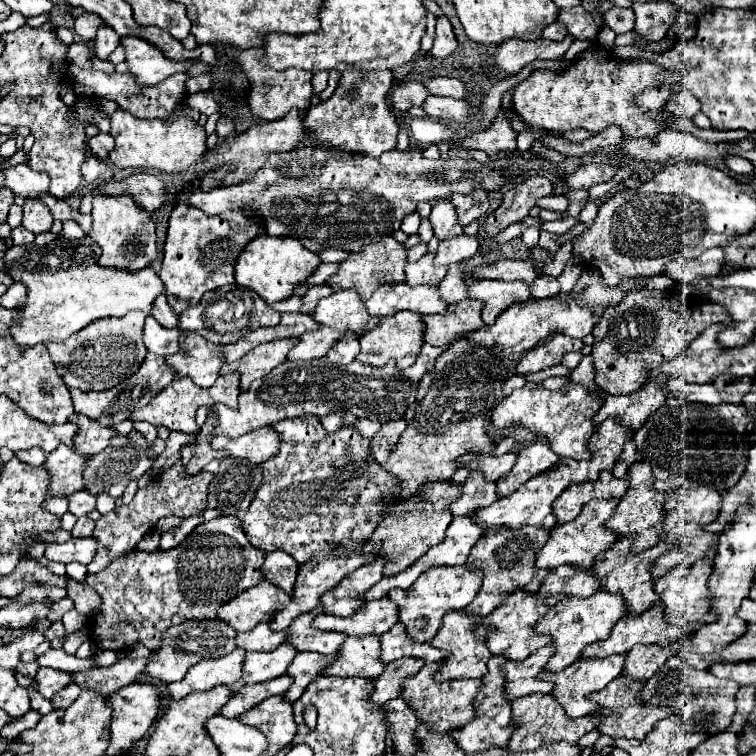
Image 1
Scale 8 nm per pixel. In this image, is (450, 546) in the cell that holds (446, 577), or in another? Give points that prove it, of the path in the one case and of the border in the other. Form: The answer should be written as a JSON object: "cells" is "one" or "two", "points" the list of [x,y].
{"cells":"two","points":[[388,597],[388,594],[393,589],[401,588],[407,590],[411,588],[412,584],[430,568],[460,567],[465,565]]}

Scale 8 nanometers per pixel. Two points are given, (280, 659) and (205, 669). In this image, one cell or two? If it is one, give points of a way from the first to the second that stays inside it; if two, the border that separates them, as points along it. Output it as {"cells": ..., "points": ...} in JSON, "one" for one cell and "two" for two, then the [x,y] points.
{"cells":"two","points":[[229,685],[233,684],[233,681],[237,681],[237,679],[241,677],[241,663],[244,663],[244,658],[246,657],[247,653]]}

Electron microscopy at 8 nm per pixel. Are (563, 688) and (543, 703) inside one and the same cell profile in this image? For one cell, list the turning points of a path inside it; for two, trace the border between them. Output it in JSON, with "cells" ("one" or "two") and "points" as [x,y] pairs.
{"cells":"two","points":[[551,693],[557,700],[557,703],[565,710],[565,715],[569,719],[591,715]]}

